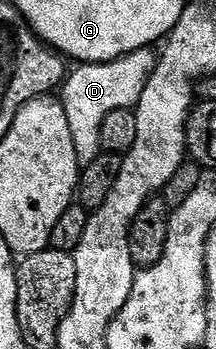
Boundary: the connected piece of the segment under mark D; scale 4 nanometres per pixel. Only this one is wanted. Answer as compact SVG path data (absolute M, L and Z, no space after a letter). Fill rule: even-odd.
M141 47L119 59L113 59L110 63L84 63L74 68L67 74L65 83L60 88L60 98L64 105L64 113L68 113L68 125L72 125L72 141L76 141L76 153L79 164L85 165L96 161L98 155L103 154L100 141L100 129L104 125L104 117L108 113L117 111L129 111L138 106L140 97L150 80L150 74L158 68L159 52L149 47Z

